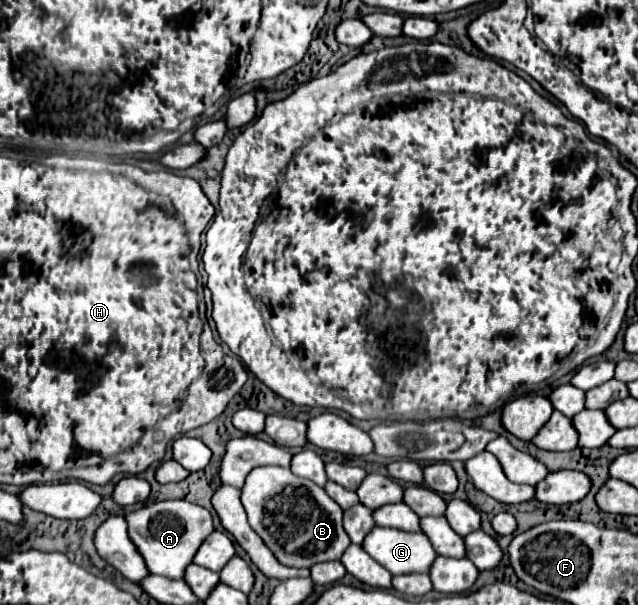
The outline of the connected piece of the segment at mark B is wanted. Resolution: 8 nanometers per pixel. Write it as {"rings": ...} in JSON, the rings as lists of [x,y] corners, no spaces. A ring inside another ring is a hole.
{"rings":[[[253,468],[241,492],[241,502],[247,510],[251,528],[265,540],[281,564],[311,568],[317,562],[341,560],[345,548],[351,544],[343,528],[343,508],[325,492],[325,488],[295,476],[289,468]]]}

